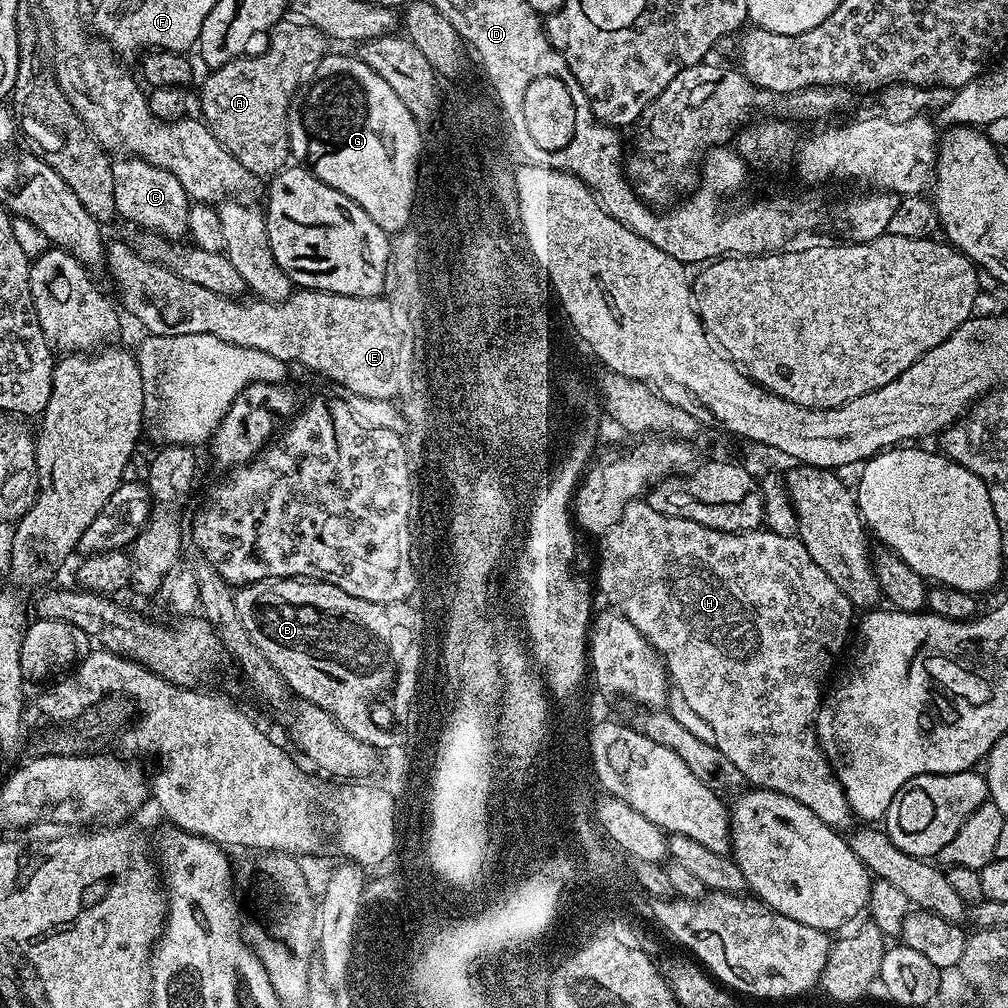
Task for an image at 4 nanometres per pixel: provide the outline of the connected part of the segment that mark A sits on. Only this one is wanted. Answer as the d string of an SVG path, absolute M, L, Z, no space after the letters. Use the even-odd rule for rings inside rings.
M295 23L275 24L270 30L271 36L273 35L272 41L269 42L268 49L261 56L245 54L239 60L226 62L226 66L211 69L207 73L208 77L204 80L202 92L204 113L202 116L208 127L211 128L213 138L227 152L234 154L234 158L238 158L238 162L242 162L242 166L246 166L257 178L275 177L289 167L288 151L291 150L292 144L288 141L288 111L292 108L292 95L296 91L299 93L305 87L310 74L315 73L317 64L326 55L324 33L314 24Z

